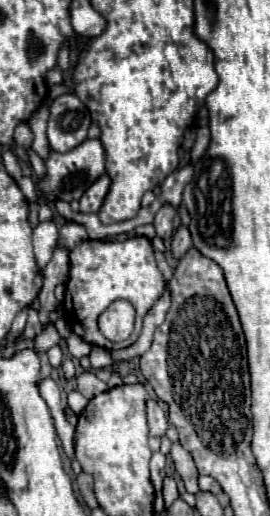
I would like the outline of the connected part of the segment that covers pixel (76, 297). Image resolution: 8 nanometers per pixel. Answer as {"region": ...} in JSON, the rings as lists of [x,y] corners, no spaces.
{"region":[[[134,236],[126,238],[122,242],[110,242],[110,240],[84,240],[78,246],[70,250],[70,272],[66,282],[66,294],[64,294],[64,316],[72,328],[74,334],[78,334],[82,340],[102,346],[102,348],[126,348],[134,340],[126,340],[120,344],[114,344],[106,340],[98,330],[98,316],[112,300],[124,298],[132,302],[136,308],[136,328],[134,334],[142,328],[142,318],[152,308],[152,304],[160,298],[164,292],[164,276],[156,266],[154,250],[148,238]]]}

